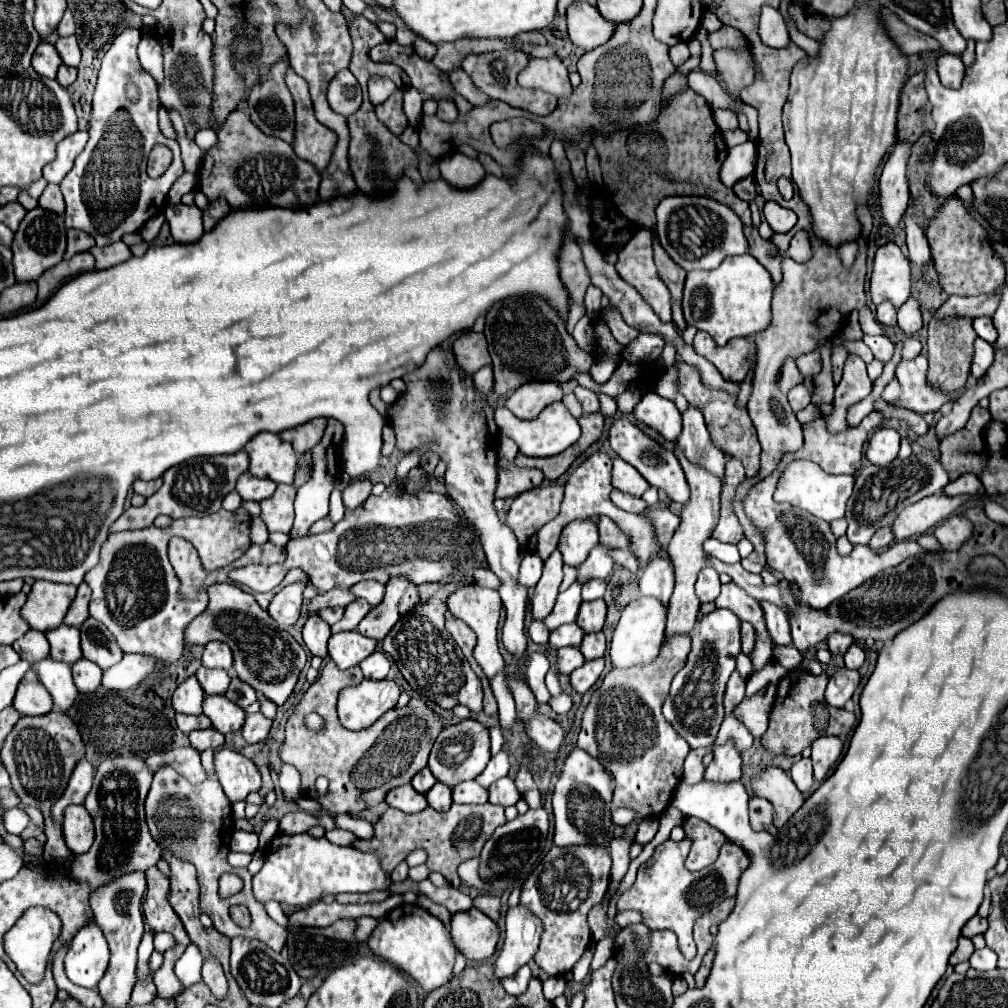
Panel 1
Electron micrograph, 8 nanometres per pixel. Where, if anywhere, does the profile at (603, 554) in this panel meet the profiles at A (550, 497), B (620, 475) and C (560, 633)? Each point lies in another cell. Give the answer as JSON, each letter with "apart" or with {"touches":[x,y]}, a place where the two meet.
{"A":"apart","B":"apart","C":"apart"}

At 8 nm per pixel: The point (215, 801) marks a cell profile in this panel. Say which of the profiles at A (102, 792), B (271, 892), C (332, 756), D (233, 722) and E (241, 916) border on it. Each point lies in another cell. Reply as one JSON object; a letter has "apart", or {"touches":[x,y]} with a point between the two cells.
{"A":{"touches":[145,814]},"B":{"touches":[252,891]},"C":"apart","D":"apart","E":{"touches":[234,921]}}

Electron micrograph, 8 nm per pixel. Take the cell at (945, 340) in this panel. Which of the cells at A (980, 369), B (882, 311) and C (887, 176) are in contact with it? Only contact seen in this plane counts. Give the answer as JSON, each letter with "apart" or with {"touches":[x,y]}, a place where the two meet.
{"A":{"touches":[972,357]},"B":"apart","C":"apart"}

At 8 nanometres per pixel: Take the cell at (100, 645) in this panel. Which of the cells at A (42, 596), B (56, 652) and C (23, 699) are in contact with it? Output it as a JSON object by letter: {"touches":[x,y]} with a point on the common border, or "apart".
{"A":"apart","B":{"touches":[80,641]},"C":"apart"}

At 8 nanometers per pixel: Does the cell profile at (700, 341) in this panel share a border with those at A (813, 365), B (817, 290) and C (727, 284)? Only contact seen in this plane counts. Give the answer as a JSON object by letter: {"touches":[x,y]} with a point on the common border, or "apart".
{"A":"apart","B":{"touches":[755,349]},"C":{"touches":[727,342]}}

